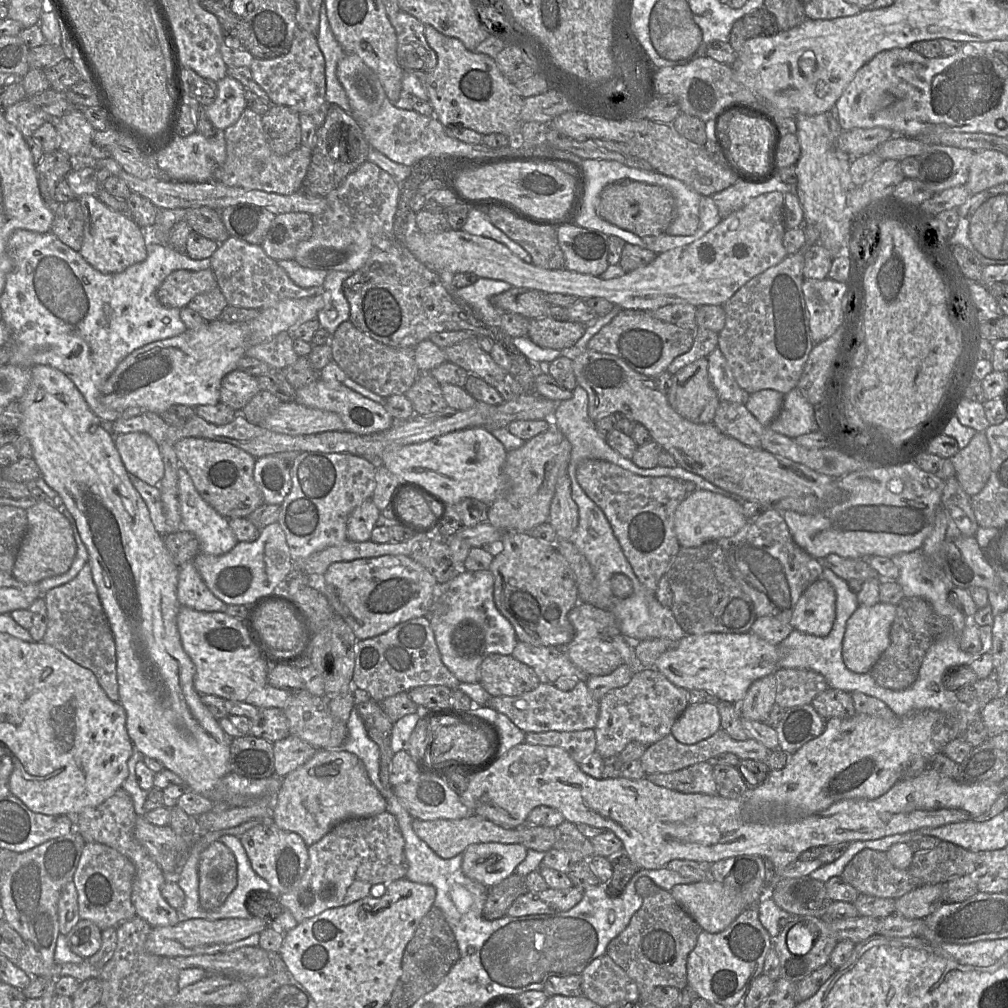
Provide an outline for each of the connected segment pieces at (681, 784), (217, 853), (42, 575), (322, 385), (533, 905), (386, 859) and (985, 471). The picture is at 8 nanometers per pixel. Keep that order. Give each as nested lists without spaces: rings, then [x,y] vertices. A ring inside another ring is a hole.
[[[706,761],[675,772],[646,774],[645,777],[655,785],[684,794],[702,793],[717,795],[713,766]]]
[[[214,841],[200,854],[198,871],[200,905],[205,910],[215,910],[237,885],[236,858],[222,842]]]
[[[38,501],[26,509],[28,530],[24,536],[12,575],[23,583],[39,583],[43,579],[66,573],[77,554],[77,544],[69,520],[57,508],[46,501]]]
[[[320,378],[296,389],[295,402],[309,408],[336,413],[341,418],[345,431],[368,435],[389,429],[395,420],[385,407],[351,390],[339,382],[324,382]]]
[[[574,886],[562,890],[528,891],[515,899],[506,915],[521,917],[568,911],[581,901],[583,893],[584,890]]]
[[[387,811],[371,817],[343,821],[308,847],[307,870],[297,885],[279,896],[279,901],[298,923],[327,909],[356,902],[368,896],[377,884],[406,878],[408,862],[404,847],[405,840],[397,820]]]
[[[977,432],[970,443],[950,459],[963,490],[970,496],[980,493],[991,473],[991,451],[985,432]]]

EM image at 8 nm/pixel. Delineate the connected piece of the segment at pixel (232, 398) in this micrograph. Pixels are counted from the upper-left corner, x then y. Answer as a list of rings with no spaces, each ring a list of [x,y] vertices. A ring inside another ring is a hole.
[[[235,369],[222,379],[220,402],[241,413],[244,406],[260,391],[257,377]]]

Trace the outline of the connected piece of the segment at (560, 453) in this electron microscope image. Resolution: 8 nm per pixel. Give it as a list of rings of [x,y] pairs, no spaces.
[[[553,425],[543,433],[527,440],[523,446],[508,451],[502,469],[498,496],[489,505],[488,522],[504,531],[530,532],[535,526],[549,522],[551,501],[558,479],[567,474],[572,446],[568,439]]]

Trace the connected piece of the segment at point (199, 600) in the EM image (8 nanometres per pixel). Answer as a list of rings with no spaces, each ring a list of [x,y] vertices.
[[[193,560],[179,566],[177,598],[181,606],[202,612],[225,612],[227,607],[207,587]]]

